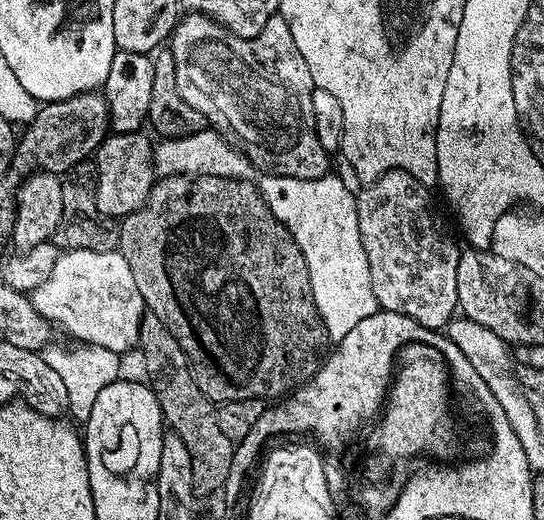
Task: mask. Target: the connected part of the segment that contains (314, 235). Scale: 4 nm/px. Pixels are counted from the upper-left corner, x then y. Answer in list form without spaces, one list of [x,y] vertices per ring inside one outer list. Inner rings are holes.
[[[264,174],[259,177],[258,187],[266,206],[274,214],[274,218],[294,238],[298,250],[306,258],[306,270],[310,274],[310,290],[312,301],[320,320],[324,324],[327,339],[338,342],[362,322],[362,318],[370,318],[370,314],[378,311],[374,298],[374,286],[370,286],[370,262],[366,262],[366,250],[362,246],[362,238],[358,234],[358,210],[353,189],[348,189],[335,174],[322,178],[290,178]]]

